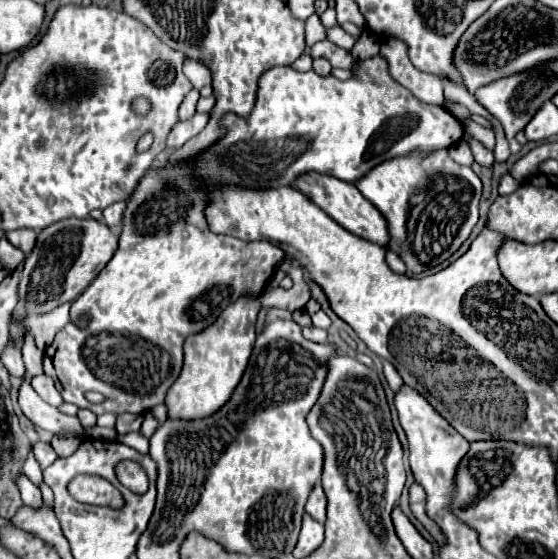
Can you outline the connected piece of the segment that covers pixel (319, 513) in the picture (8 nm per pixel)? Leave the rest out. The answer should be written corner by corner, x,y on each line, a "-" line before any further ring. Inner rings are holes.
317,483
313,489
311,489
311,495
307,499
307,505
305,505
305,511
319,523
325,523
325,509
327,509
327,497
323,493
323,487
321,483

